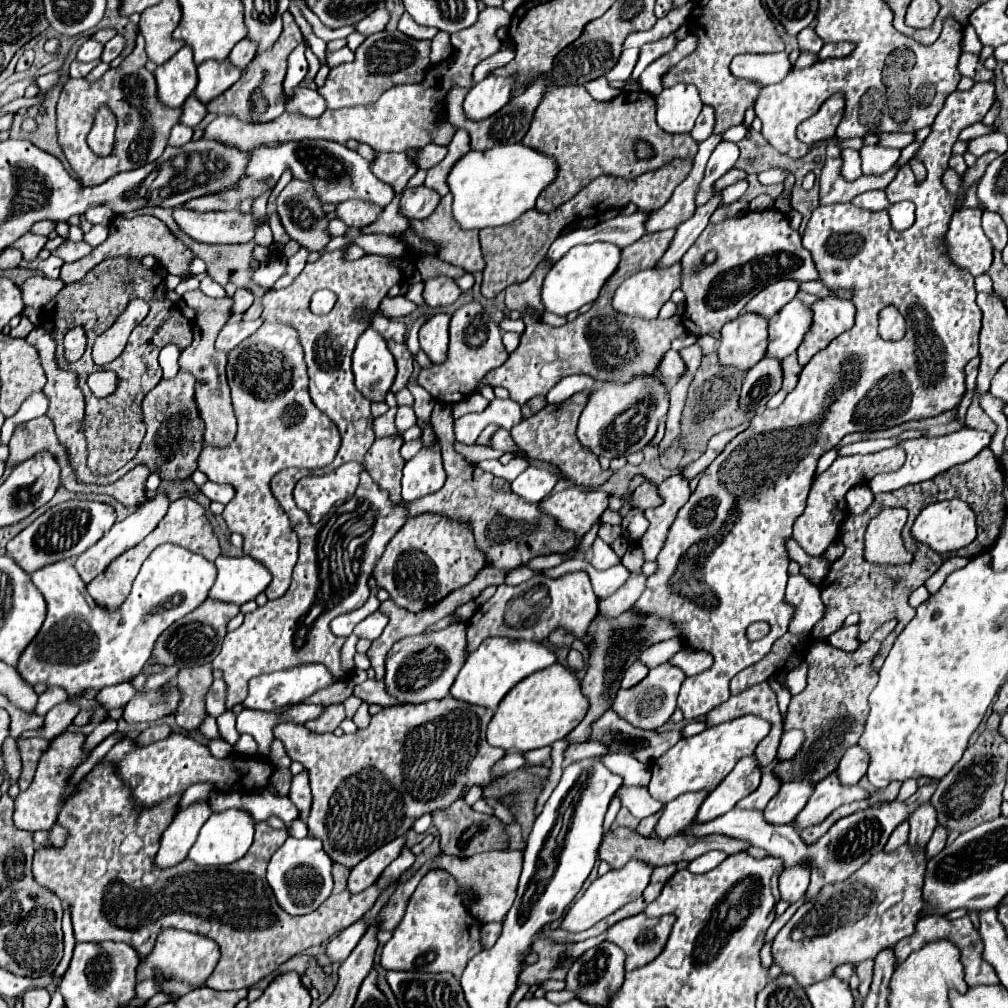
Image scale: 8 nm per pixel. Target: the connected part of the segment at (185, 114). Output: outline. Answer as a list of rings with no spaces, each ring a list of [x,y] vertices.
[[[188,96],[188,100],[182,106],[182,116],[180,116],[180,124],[196,128],[202,118],[206,116],[206,106],[200,104],[200,100],[196,100],[196,96]]]

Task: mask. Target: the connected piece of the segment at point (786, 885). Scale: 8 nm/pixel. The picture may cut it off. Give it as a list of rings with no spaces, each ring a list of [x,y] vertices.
[[[790,868],[780,874],[780,896],[788,904],[804,898],[808,888],[808,868]]]

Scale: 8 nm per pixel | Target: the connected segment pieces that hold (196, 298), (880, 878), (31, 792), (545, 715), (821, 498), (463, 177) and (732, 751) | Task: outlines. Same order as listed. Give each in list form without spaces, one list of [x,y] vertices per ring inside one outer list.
[[[199,289],[184,294],[183,299],[186,300],[186,304],[190,308],[196,310],[196,318],[192,320],[194,342],[180,354],[178,364],[180,364],[182,372],[188,372],[196,378],[194,400],[196,400],[200,418],[206,424],[204,446],[224,448],[224,446],[232,444],[232,440],[236,436],[236,418],[234,418],[234,410],[230,404],[230,386],[226,380],[226,356],[224,356],[224,352],[216,352],[214,340],[230,316],[232,300],[230,298],[208,298]]]
[[[902,844],[894,852],[878,852],[848,880],[820,890],[812,902],[804,902],[778,932],[772,944],[774,964],[782,974],[794,976],[800,986],[810,986],[830,978],[834,968],[850,962],[876,958],[884,948],[894,948],[898,940],[910,936],[920,916],[920,884],[924,882],[924,852],[912,852]]]
[[[62,732],[50,742],[48,750],[40,756],[32,784],[28,786],[28,790],[20,792],[14,800],[14,816],[12,818],[14,818],[16,828],[34,832],[34,830],[50,830],[56,824],[58,812],[64,808],[68,798],[80,790],[82,780],[78,784],[70,786],[70,778],[76,772],[76,768],[80,764],[84,764],[90,756],[90,750],[84,750],[84,742],[86,742],[86,736],[82,732],[76,732],[76,734]]]
[[[552,664],[552,668],[534,672],[528,680],[522,680],[516,688],[512,688],[512,692],[508,692],[508,696],[504,696],[488,724],[486,738],[490,746],[504,750],[516,748],[518,752],[550,746],[574,730],[586,712],[588,700],[582,696],[574,672],[562,664]]]
[[[886,448],[874,454],[856,454],[856,456],[838,456],[834,460],[834,464],[820,476],[814,478],[810,496],[808,496],[808,506],[806,510],[800,514],[800,518],[794,522],[794,540],[802,546],[802,550],[810,556],[820,556],[836,538],[838,538],[838,530],[840,524],[844,522],[844,514],[846,514],[846,492],[852,486],[858,486],[862,482],[870,482],[876,474],[882,472],[896,472],[902,468],[902,464],[906,462],[904,450],[902,448]]]
[[[504,144],[484,152],[470,150],[448,174],[448,188],[454,196],[452,216],[464,230],[510,224],[526,210],[534,208],[538,194],[554,180],[554,176],[554,160],[524,144]]]
[[[742,716],[712,728],[706,728],[704,732],[682,738],[678,744],[674,744],[660,760],[656,760],[650,766],[652,780],[648,786],[648,792],[652,798],[660,800],[662,804],[668,804],[670,800],[678,798],[684,792],[698,792],[698,790],[712,790],[716,788],[724,776],[734,768],[734,764],[750,756],[756,748],[756,744],[770,732],[770,724],[764,722],[758,716]]]

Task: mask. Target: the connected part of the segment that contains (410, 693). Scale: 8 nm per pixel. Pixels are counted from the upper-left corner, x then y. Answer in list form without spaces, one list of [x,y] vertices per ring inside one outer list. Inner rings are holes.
[[[452,624],[444,630],[426,632],[418,636],[408,636],[398,640],[386,658],[386,692],[396,698],[400,704],[422,704],[428,700],[444,698],[468,658],[468,640],[466,624]]]

